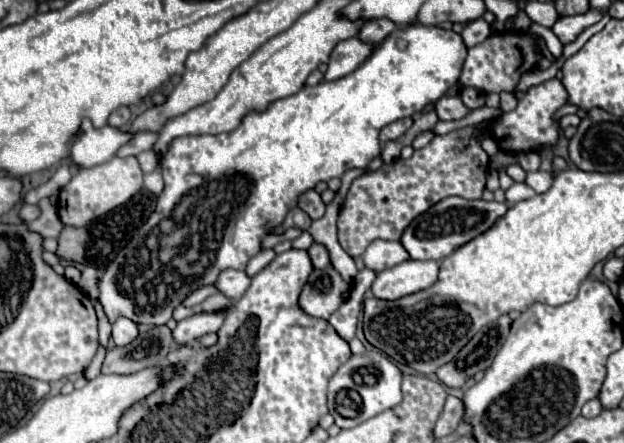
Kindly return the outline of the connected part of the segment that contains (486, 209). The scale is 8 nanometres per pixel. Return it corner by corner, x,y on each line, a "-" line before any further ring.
450,196
428,208
424,214
412,220
412,224
402,234
400,242
406,246
412,260
442,260
450,256
456,248
468,244
482,232
490,230
508,210
508,202
496,200
466,200
460,196

